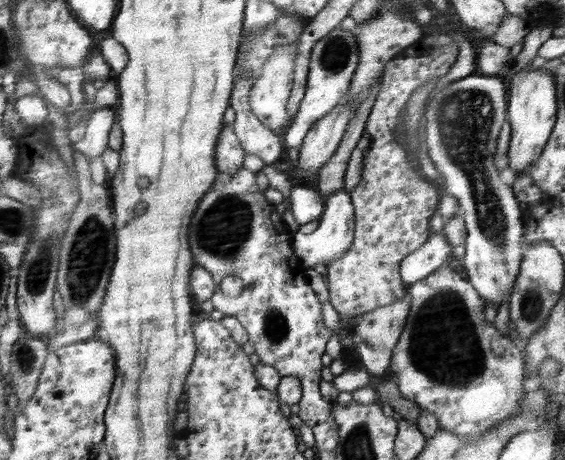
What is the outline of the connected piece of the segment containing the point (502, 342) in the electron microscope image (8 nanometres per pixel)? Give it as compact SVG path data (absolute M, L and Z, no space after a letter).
M447 264L423 280L408 285L408 288L411 310L393 349L388 369L397 375L401 394L425 411L435 414L441 429L453 431L459 437L468 436L469 439L519 413L525 393L525 357L522 348L515 346L512 339L501 336L489 322L485 322L485 299L479 295L478 289L457 272L449 270Z

